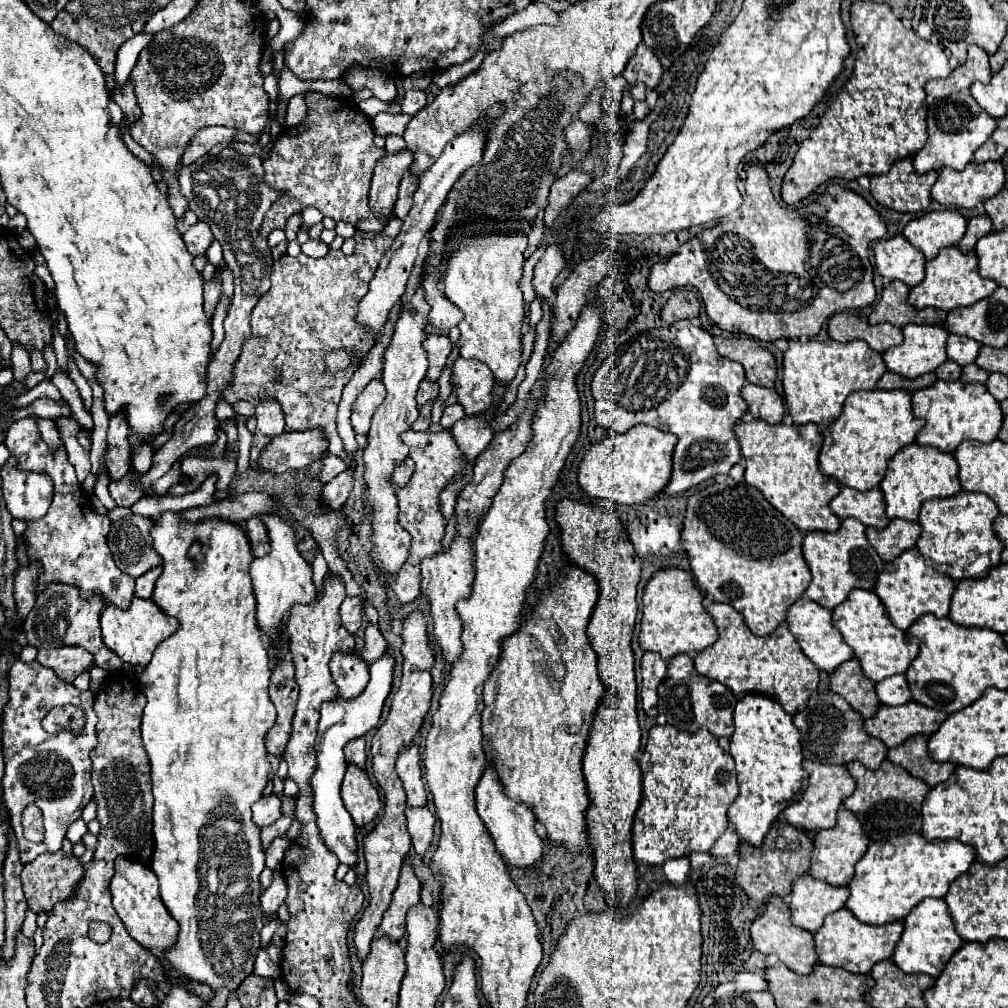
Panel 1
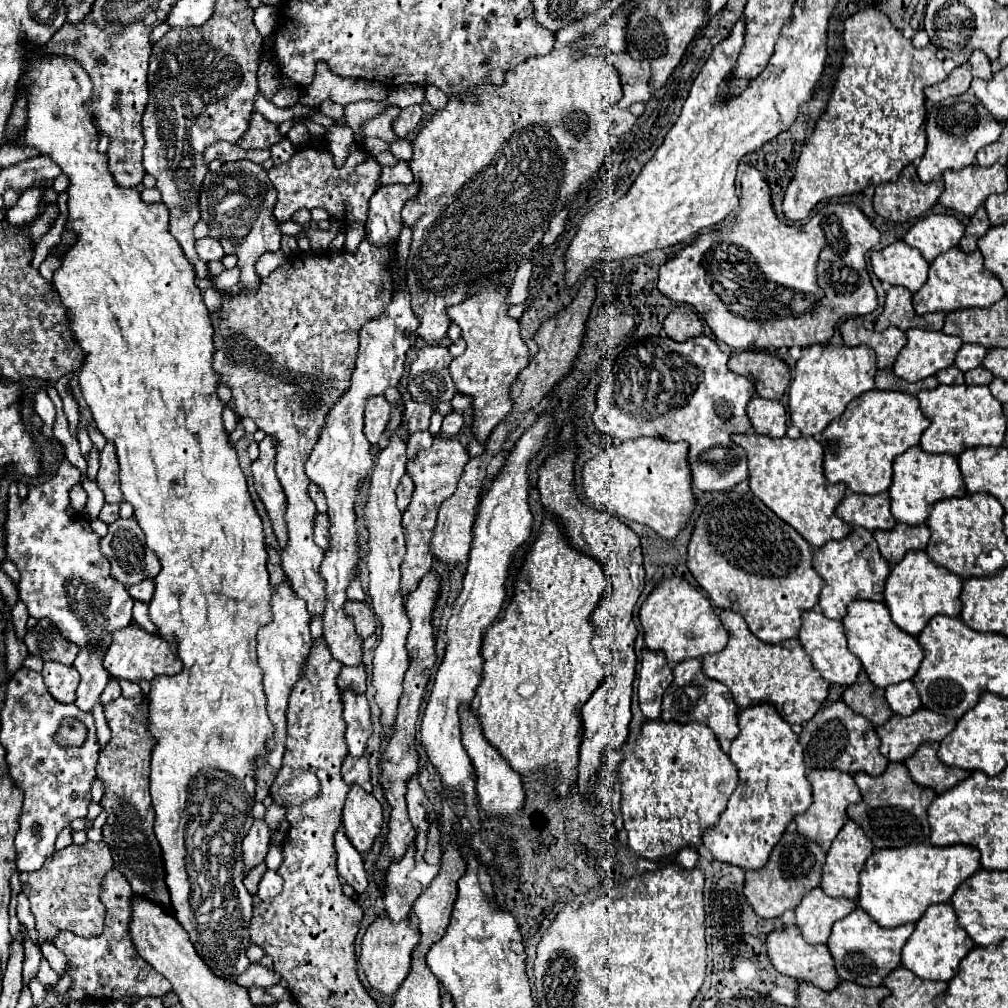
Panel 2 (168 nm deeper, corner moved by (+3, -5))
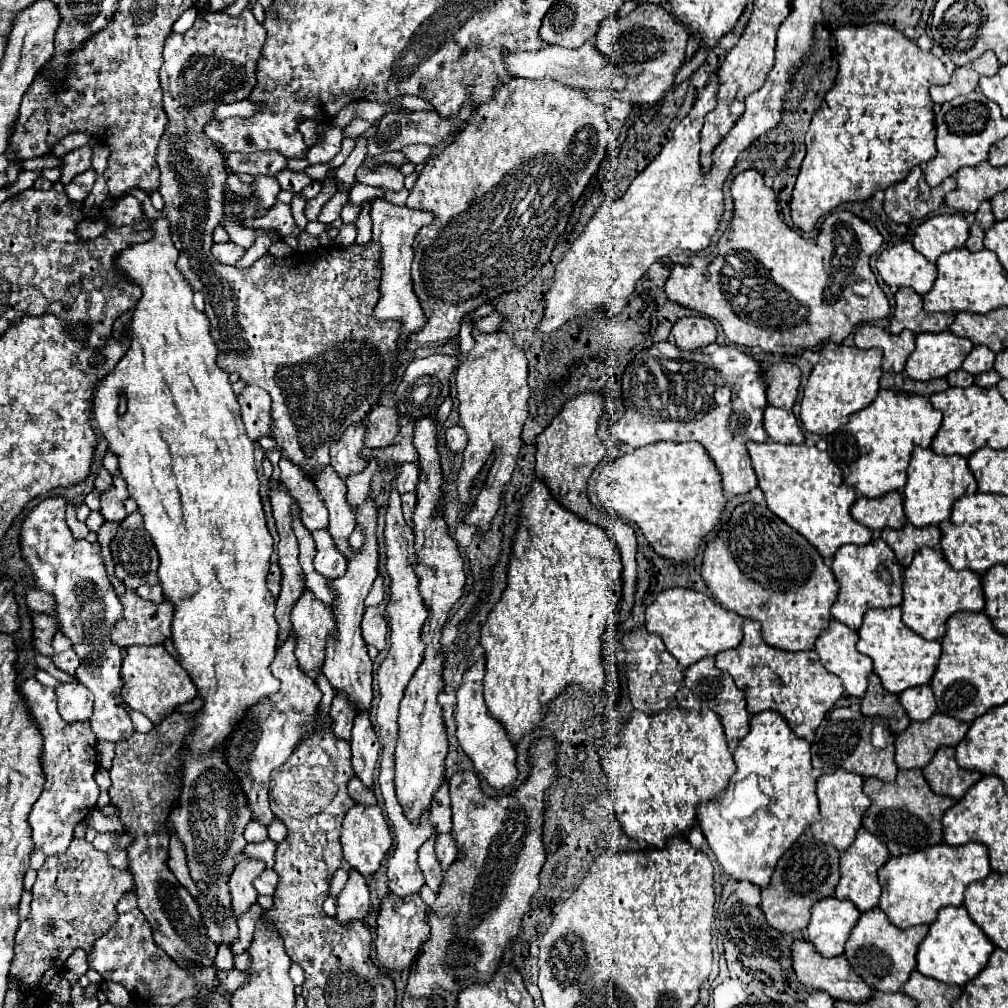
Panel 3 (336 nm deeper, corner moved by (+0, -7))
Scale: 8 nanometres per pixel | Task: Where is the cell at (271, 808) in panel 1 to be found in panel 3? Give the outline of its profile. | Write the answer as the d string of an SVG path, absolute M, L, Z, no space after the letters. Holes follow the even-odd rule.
M242 857L230 877L230 893L232 893L232 905L236 909L236 917L240 917L258 897L252 881L260 877L260 873L266 869L264 861L254 857Z

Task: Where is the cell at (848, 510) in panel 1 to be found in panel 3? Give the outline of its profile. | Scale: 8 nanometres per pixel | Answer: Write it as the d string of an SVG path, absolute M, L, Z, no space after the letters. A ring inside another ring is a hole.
M892 491L880 499L858 497L850 509L850 515L854 521L868 527L870 531L882 531L884 527L900 529L906 525L902 495L898 491Z

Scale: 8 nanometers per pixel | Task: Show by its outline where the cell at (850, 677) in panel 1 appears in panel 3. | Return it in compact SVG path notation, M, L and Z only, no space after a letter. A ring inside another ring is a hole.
M874 673L868 677L868 689L866 689L866 695L862 697L860 711L866 717L884 717L888 721L888 727L892 733L904 731L910 723L910 717L898 703L898 695L888 693L882 687L878 675L874 675Z

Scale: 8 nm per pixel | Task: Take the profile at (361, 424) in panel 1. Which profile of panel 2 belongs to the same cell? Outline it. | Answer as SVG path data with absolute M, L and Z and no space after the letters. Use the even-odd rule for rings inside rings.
M383 395L367 399L365 429L363 431L365 431L371 445L377 445L379 437L383 435L383 431L385 431L385 427L389 423L389 415L391 415L391 405Z

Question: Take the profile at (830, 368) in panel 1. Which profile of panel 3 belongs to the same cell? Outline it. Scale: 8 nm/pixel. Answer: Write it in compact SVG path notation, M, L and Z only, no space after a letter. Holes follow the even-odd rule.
M826 343L820 349L820 361L814 365L800 401L800 421L804 429L810 433L828 435L840 425L848 423L848 417L852 413L872 403L880 389L878 385L882 377L880 361L882 361L882 349L860 351L858 347Z

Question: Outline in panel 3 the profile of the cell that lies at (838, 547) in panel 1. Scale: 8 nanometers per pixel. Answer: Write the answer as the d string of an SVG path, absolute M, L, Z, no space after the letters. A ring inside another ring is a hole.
M880 537L872 539L868 545L862 545L862 547L858 547L858 545L842 545L836 551L836 555L832 557L832 573L834 573L836 581L840 583L840 591L838 591L838 597L836 597L830 613L832 613L832 617L836 621L840 621L840 623L844 623L844 625L848 625L852 629L860 627L860 621L862 621L866 609L872 609L872 607L884 607L884 609L886 607L896 607L902 601L902 589L900 589L900 585L904 583L904 571L896 563L896 557L894 557L892 549Z

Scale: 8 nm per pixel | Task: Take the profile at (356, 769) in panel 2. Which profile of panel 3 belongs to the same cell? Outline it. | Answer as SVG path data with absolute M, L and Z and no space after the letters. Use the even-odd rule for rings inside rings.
M356 775L348 781L348 793L356 803L364 803L364 805L376 805L376 797L372 793L372 789L368 789Z

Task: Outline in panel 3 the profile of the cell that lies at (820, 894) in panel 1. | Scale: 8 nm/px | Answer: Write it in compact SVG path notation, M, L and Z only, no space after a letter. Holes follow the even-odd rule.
M824 897L812 907L812 917L806 931L814 947L824 957L836 957L844 953L844 943L858 917L860 911L852 905L852 901Z

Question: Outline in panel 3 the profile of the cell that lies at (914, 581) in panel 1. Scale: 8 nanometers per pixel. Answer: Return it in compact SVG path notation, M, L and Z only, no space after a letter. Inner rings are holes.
M922 547L916 551L912 563L904 571L902 593L904 593L904 601L900 609L902 609L904 625L926 639L940 639L944 635L944 623L950 615L960 611L978 613L984 609L980 575L972 573L970 569L954 571L946 563L942 551L936 551L932 547Z

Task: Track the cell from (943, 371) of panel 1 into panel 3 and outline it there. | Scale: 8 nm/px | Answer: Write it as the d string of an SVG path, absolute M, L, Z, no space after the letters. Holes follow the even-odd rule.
M958 369L958 371L948 373L946 379L948 379L948 383L952 387L970 387L970 385L974 385L974 377L970 373L966 373L964 369Z

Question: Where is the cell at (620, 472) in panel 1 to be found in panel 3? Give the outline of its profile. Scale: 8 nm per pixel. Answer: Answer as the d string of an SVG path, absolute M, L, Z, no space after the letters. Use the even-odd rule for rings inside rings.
M652 443L648 447L638 447L632 453L626 453L608 463L602 469L595 488L599 502L608 512L636 523L654 551L676 563L688 561L696 555L702 537L718 525L720 513L726 505L720 473L714 469L714 463L700 443Z

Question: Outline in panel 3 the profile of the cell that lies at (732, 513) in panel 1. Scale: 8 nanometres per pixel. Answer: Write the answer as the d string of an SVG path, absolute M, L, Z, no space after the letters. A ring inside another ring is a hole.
M750 501L736 505L732 519L720 527L712 541L706 543L700 575L722 607L738 613L740 617L758 621L762 625L764 641L782 651L812 649L816 637L828 627L828 621L832 619L830 607L838 593L836 579L832 577L832 571L822 555L766 505L756 505Z

